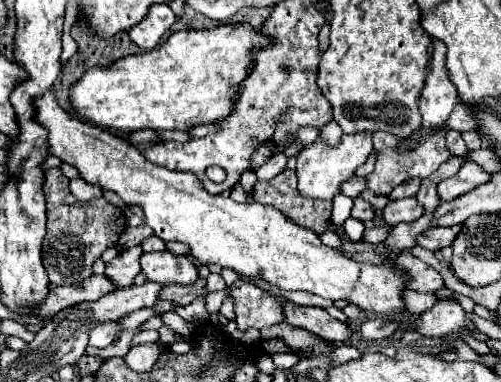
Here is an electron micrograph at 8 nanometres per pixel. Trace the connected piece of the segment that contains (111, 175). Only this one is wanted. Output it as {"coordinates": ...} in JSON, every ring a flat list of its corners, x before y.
{"coordinates":[[51,90,35,98,33,106,35,106,35,122,39,122,43,128,51,132,51,146,49,146,51,156,57,156,61,162,67,162,73,168,77,168,79,176,87,184,97,184,103,190,111,190,119,194,123,202,139,206,145,214,145,224,151,226,153,232,161,240,165,242,177,240,177,242,189,244,191,256,197,262,203,262,203,264,215,262,223,268,233,268,243,276,261,278,273,286,279,286,281,290,303,290,303,292,317,294,321,298,329,298,333,302,347,300,371,314,381,314,381,316,401,314,401,292,405,290,405,280,401,280,401,272,397,272,395,266,359,264,347,256,341,256,337,250,325,246,313,230,295,224,291,218,287,218,283,212,279,212,273,206,259,204,259,202,239,204,231,198,209,194,197,176,157,166,145,160,145,156,141,156,141,150,137,146,117,136,115,132,109,132,81,118,73,118,69,112,65,112,57,104,57,98]]}

